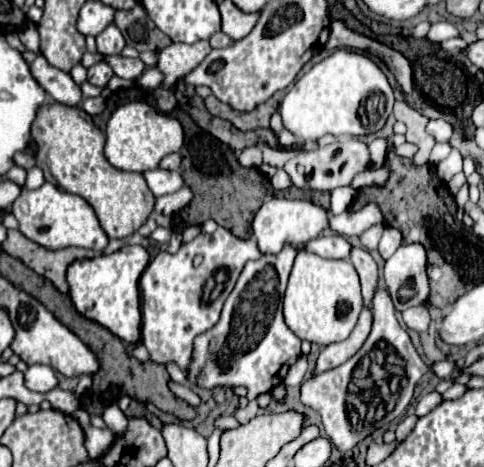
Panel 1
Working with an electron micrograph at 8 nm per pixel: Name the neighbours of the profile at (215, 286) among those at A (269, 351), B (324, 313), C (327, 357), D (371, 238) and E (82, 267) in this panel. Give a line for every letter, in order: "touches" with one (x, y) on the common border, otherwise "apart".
A: touches (220, 312)
B: apart
C: apart
D: apart
E: touches (140, 301)

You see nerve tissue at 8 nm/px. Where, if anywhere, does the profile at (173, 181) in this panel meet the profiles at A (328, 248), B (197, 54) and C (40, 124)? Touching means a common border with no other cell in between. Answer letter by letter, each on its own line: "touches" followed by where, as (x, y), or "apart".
A: apart
B: apart
C: touches (148, 185)

